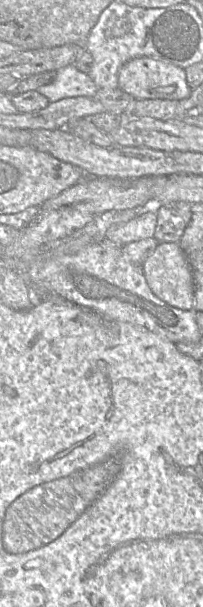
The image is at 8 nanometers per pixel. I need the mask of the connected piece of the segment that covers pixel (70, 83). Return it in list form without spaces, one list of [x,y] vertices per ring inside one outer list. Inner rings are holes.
[[[74,64],[56,71],[55,79],[37,91],[51,103],[69,97],[94,97],[98,88],[88,74],[79,71]]]

